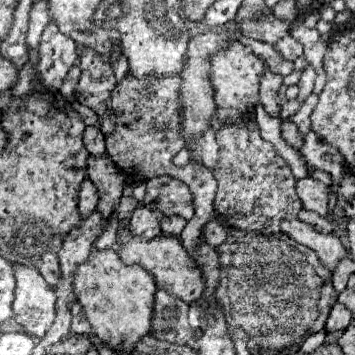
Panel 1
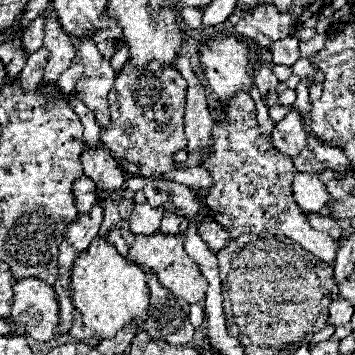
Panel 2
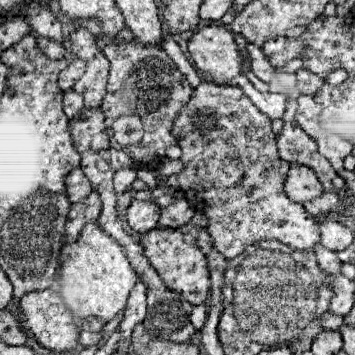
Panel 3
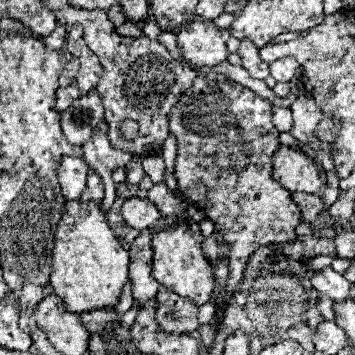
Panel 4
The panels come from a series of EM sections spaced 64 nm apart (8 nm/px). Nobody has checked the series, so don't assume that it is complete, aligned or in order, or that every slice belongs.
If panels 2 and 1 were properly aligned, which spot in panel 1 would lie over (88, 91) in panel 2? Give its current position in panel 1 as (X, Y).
(88, 91)

